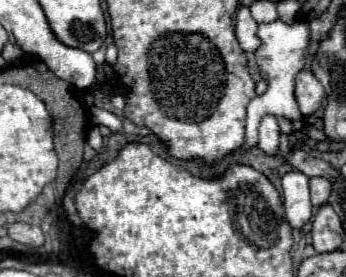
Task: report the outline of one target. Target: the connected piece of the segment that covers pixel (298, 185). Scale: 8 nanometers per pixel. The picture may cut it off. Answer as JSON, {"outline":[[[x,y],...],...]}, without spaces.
{"outline":[[[291,171],[283,179],[283,197],[287,199],[285,217],[291,227],[303,229],[313,217],[313,205],[309,199],[309,177],[301,171]]]}

